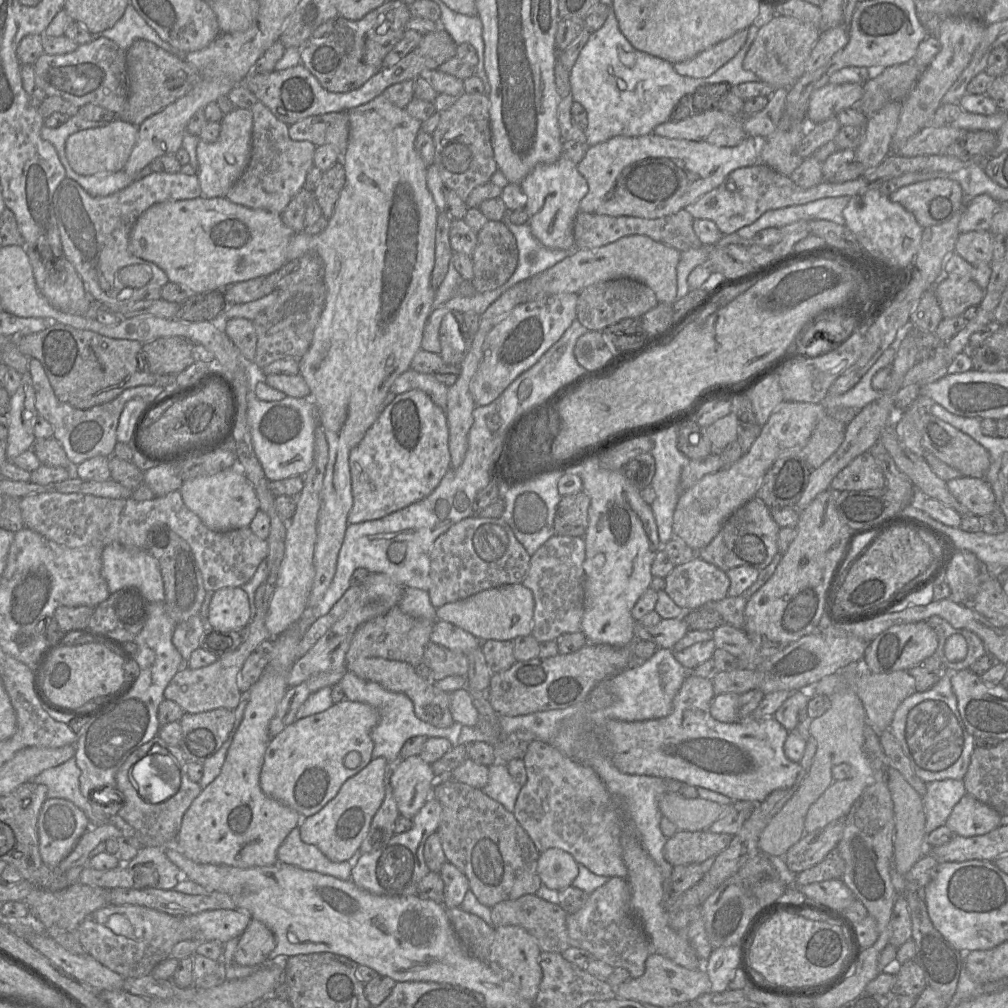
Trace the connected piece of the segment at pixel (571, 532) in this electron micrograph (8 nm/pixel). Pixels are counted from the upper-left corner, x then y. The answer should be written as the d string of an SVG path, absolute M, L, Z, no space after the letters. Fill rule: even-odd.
M583 490L561 496L554 517L555 535L584 537L588 527L590 497Z

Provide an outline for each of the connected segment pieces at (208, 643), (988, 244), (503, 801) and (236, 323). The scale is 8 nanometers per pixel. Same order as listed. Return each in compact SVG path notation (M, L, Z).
M249 624L240 630L219 631L213 627L205 627L199 647L217 658L237 650L249 633Z
M985 230L960 233L955 252L970 264L990 263L993 257L993 238Z
M495 762L489 766L488 782L481 790L485 795L500 803L508 812L513 813L521 787L509 775L505 763Z
M246 318L227 319L222 323L222 330L238 348L246 362L253 364L257 335L252 321Z

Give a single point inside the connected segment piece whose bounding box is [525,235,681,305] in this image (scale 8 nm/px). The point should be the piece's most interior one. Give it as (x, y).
(638, 257)

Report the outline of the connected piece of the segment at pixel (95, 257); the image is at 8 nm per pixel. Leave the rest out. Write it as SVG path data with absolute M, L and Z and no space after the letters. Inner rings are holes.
M151 173L142 179L135 179L124 189L105 197L89 195L77 182L65 178L56 188L53 195L53 206L59 228L63 255L70 261L81 278L84 288L90 298L100 305L128 304L144 299L145 292L154 287L163 287L169 282L166 273L152 262L138 258L128 249L130 232L142 213L151 206L165 201L189 200L201 197L201 188L196 175ZM131 265L143 265L150 269L151 279L140 288L132 288L128 297L121 294L124 287L118 280L118 272Z

